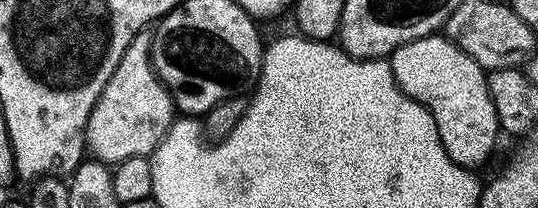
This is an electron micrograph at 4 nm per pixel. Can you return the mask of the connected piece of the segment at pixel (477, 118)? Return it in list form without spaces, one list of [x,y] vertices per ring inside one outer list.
[[[441,33],[416,39],[395,49],[388,64],[393,71],[393,80],[396,81],[398,89],[431,113],[435,129],[439,129],[439,141],[447,157],[451,157],[455,165],[466,169],[478,169],[477,167],[483,166],[492,157],[493,150],[497,147],[497,134],[502,134],[503,128],[493,104],[493,94],[489,92],[489,79],[484,67],[478,65],[471,56],[463,53],[463,49],[459,49]]]

